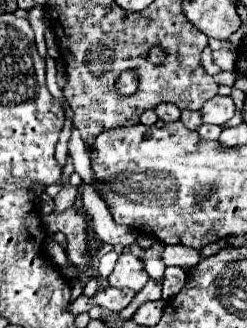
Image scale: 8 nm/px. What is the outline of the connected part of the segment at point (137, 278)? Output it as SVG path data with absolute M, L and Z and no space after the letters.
M123 252L107 280L111 286L131 288L137 294L145 286L145 282L149 280L149 274L145 272L145 266L139 258L131 256L129 252Z

